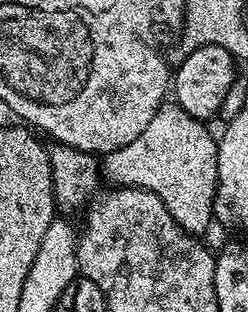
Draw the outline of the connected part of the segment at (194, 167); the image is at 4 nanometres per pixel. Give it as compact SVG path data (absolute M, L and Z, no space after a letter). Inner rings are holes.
M163 103L159 111L147 123L147 127L136 139L131 139L127 147L119 147L119 151L111 151L103 157L103 177L110 186L126 189L146 189L151 191L167 207L167 211L175 219L179 227L183 227L194 235L208 227L214 220L213 198L217 191L217 142L216 136L209 134L210 126L204 121L197 121L183 107L175 103Z

